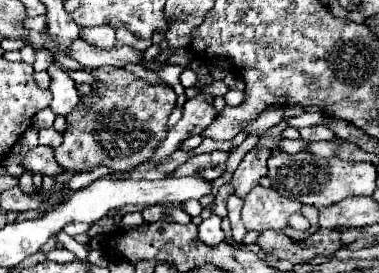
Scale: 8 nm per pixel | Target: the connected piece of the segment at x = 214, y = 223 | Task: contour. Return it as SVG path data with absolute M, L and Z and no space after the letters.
M212 214L210 218L206 218L206 220L202 220L202 224L198 226L198 238L204 242L204 244L208 244L208 246L216 246L216 244L220 244L222 240L224 240L224 232L222 232L222 228L220 228L220 216L216 216L216 214Z

